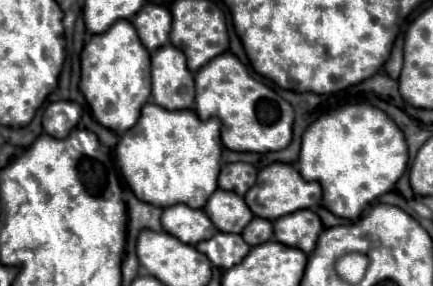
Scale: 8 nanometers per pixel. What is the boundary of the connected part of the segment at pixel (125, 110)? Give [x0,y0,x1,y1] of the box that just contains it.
[80,19,150,133]

